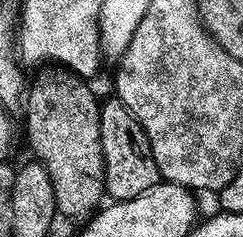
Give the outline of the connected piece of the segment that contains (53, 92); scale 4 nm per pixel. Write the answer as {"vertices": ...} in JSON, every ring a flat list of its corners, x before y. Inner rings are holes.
{"vertices":[[56,65,38,71,41,72,34,77,33,84,28,84,23,99,25,139,33,150,32,158,50,175,58,212,69,219,85,221,106,198,105,162,101,156,101,103,93,100,93,91,82,76]]}

